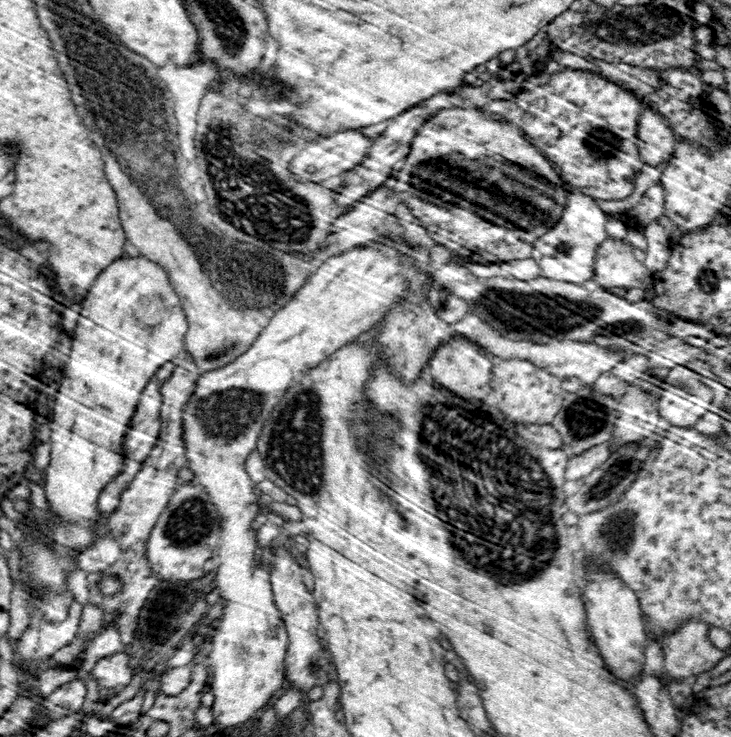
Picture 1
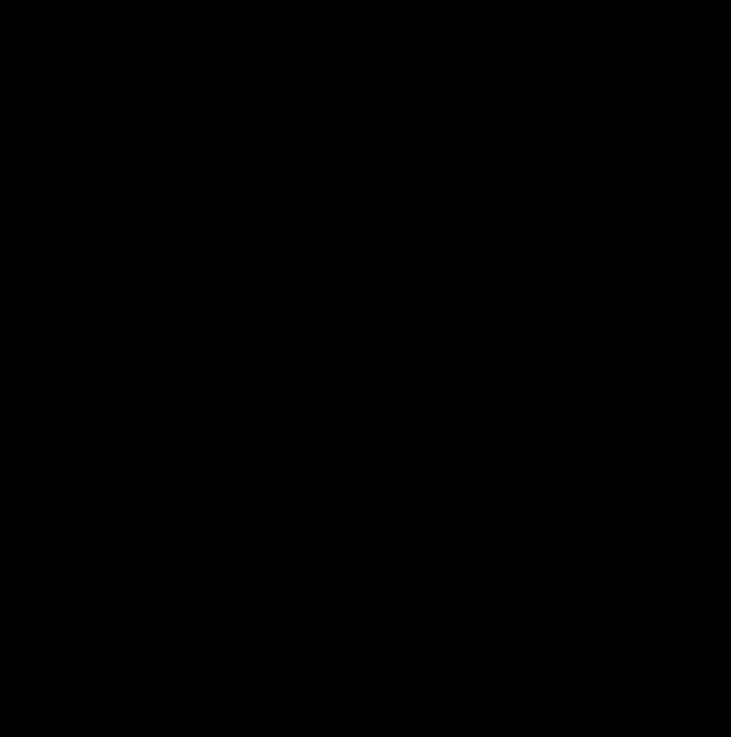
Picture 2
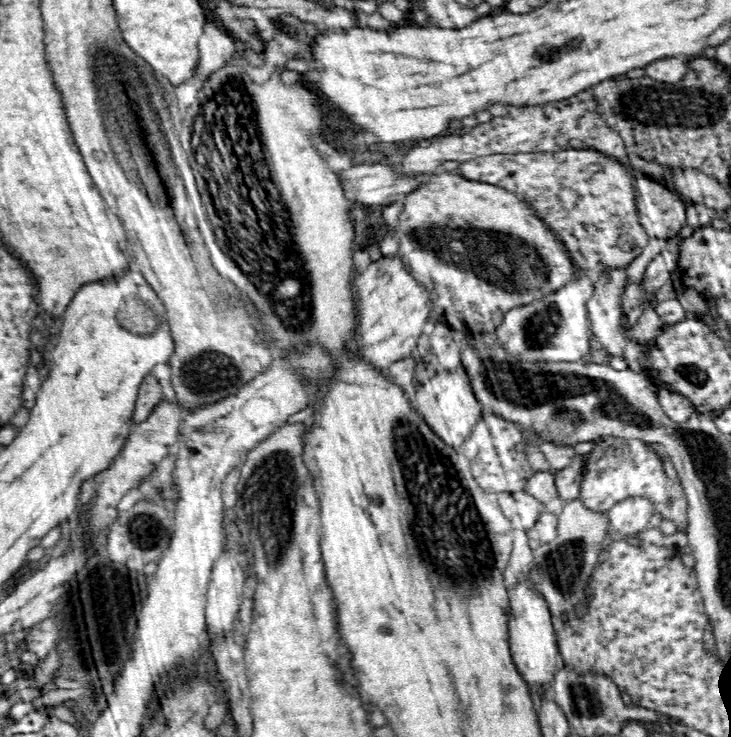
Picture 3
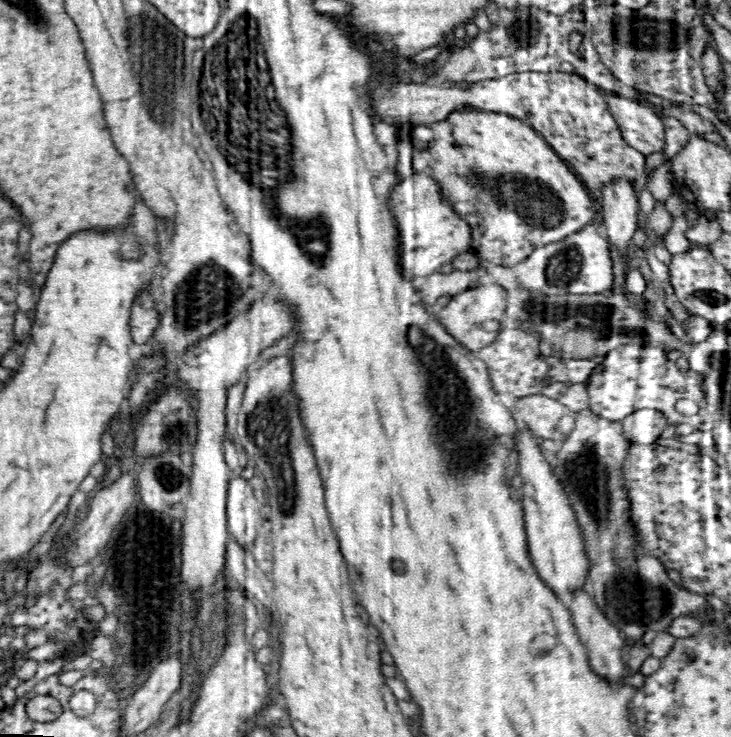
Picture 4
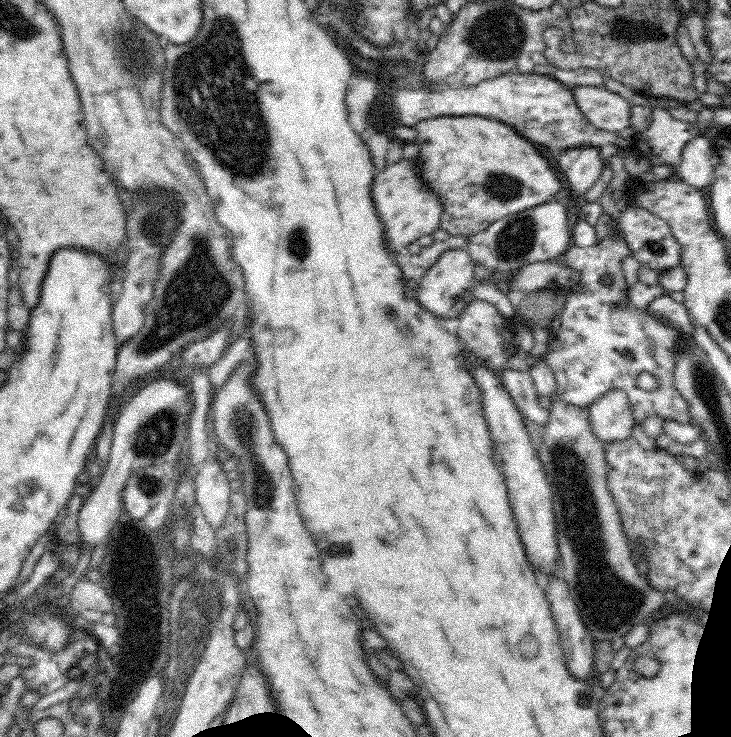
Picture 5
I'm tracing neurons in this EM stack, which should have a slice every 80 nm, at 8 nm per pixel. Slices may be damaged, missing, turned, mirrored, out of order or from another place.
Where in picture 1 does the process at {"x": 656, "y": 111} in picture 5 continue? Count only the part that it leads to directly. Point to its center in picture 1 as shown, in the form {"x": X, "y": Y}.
{"x": 697, "y": 184}

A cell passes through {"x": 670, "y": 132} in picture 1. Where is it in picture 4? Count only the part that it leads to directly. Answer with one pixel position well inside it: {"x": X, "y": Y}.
{"x": 641, "y": 128}

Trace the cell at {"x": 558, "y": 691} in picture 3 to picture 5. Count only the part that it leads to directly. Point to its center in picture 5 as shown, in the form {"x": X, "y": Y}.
{"x": 593, "y": 552}

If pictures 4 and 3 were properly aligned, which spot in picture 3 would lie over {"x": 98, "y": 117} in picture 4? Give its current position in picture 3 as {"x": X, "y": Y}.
{"x": 80, "y": 170}

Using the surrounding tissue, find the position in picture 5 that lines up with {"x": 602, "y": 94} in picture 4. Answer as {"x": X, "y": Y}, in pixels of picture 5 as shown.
{"x": 579, "y": 91}

